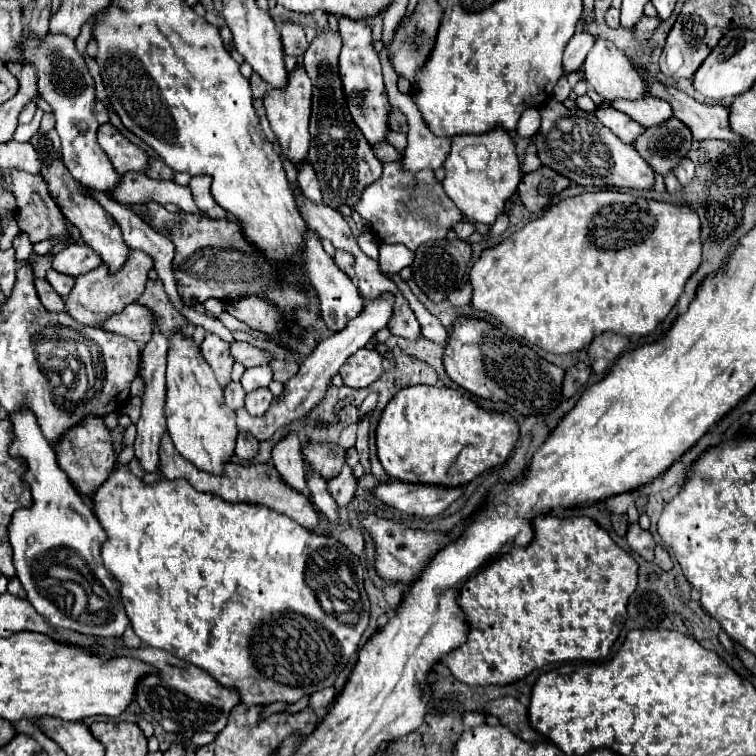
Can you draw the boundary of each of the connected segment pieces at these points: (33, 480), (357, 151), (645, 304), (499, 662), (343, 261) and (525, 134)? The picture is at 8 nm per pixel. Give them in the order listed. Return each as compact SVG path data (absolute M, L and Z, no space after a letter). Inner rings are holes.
M20 410L8 418L16 436L10 444L10 454L28 464L24 482L30 484L34 498L32 508L16 510L8 526L16 576L30 604L56 628L70 628L94 638L120 638L130 620L122 606L120 584L104 568L100 558L100 548L106 542L104 528L60 470L56 452L42 438L34 414Z
M324 30L322 34L316 36L316 40L310 44L310 48L304 54L304 68L314 86L312 122L310 122L312 146L310 146L308 162L318 174L318 182L324 194L324 204L336 210L342 204L354 208L354 204L360 198L360 192L370 182L376 182L382 172L382 162L374 156L372 146L368 146L368 140L364 138L364 134L360 134L360 128L352 122L352 116L348 114L348 106L344 102L344 88L338 72L340 48L342 48L340 36Z
M614 188L586 192L586 194L580 194L574 198L566 198L562 202L558 202L556 206L550 206L542 216L538 216L530 224L526 224L522 230L514 232L510 238L506 238L498 246L482 250L480 258L474 262L474 266L470 270L470 284L472 284L470 304L472 304L472 308L476 308L480 312L492 314L502 326L514 330L526 342L530 342L546 352L552 352L552 354L572 354L576 350L582 350L596 336L600 336L604 332L616 332L622 336L634 336L634 334L646 336L646 334L654 332L658 322L662 322L666 318L666 314L674 308L678 296L684 292L686 280L698 270L700 248L702 248L702 244L700 244L700 218L694 210L690 210L686 206L672 206L666 202L634 198L632 192L614 190Z
M552 514L536 518L534 530L536 540L530 546L514 548L484 566L484 572L464 584L458 598L470 624L468 642L442 660L458 680L470 686L512 684L552 662L600 660L608 656L626 622L626 606L638 584L638 564L616 546L610 534L590 518L558 518Z
M336 250L334 260L336 260L336 266L338 266L342 272L346 272L350 278L354 276L354 258L352 258L352 254L348 254L348 252L344 252L344 250Z
M530 108L522 114L522 118L516 126L516 134L522 138L530 138L536 134L538 128L540 128L540 112L536 108Z

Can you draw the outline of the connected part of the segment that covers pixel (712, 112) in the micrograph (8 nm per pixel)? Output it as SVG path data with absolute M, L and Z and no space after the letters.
M650 80L650 94L656 98L666 100L672 106L674 118L684 122L696 140L726 140L726 142L744 142L742 136L734 134L728 124L728 108L722 104L700 104L688 94L676 90L676 88L666 88L658 80Z

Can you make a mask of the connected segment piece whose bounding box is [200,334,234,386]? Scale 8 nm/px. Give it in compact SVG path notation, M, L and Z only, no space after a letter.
M206 334L200 350L204 354L204 360L212 366L216 380L220 382L220 386L228 386L230 382L230 372L232 372L232 364L234 358L230 356L228 350L228 342L224 342L222 338L218 338L216 334Z

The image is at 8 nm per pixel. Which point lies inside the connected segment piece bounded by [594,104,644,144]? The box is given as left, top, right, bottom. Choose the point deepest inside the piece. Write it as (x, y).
(621, 124)

